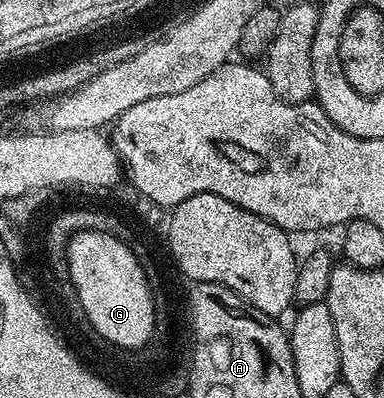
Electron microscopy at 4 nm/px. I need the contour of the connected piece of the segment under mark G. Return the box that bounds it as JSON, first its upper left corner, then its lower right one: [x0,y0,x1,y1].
[64,229,156,351]

